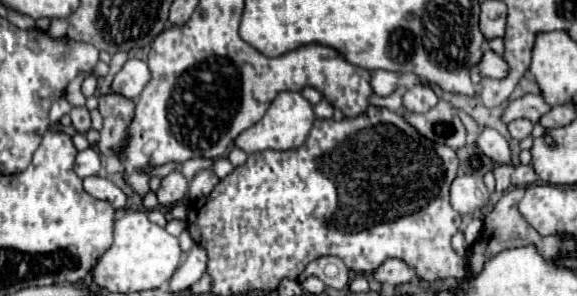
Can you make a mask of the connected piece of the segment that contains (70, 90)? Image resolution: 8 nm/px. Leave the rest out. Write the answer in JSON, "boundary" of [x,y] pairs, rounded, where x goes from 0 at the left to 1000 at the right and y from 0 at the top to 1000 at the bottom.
{"boundary":[[[137,250],[113,304],[113,338],[123,358],[147,358],[147,324],[140,318],[140,277],[151,264],[151,250]]]}

